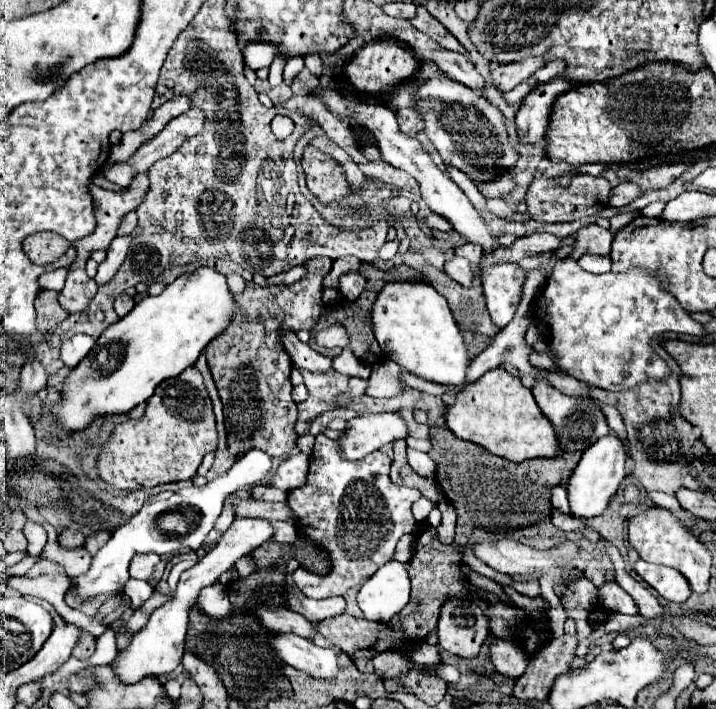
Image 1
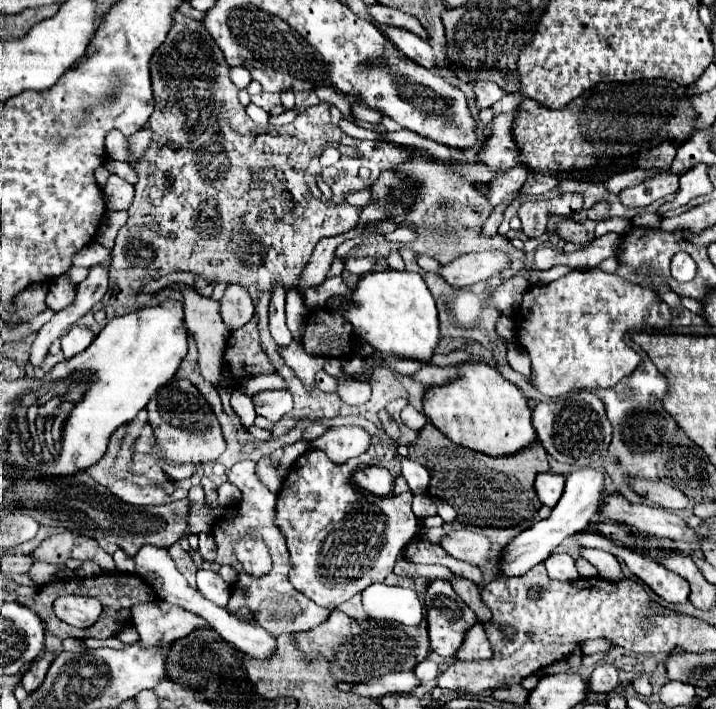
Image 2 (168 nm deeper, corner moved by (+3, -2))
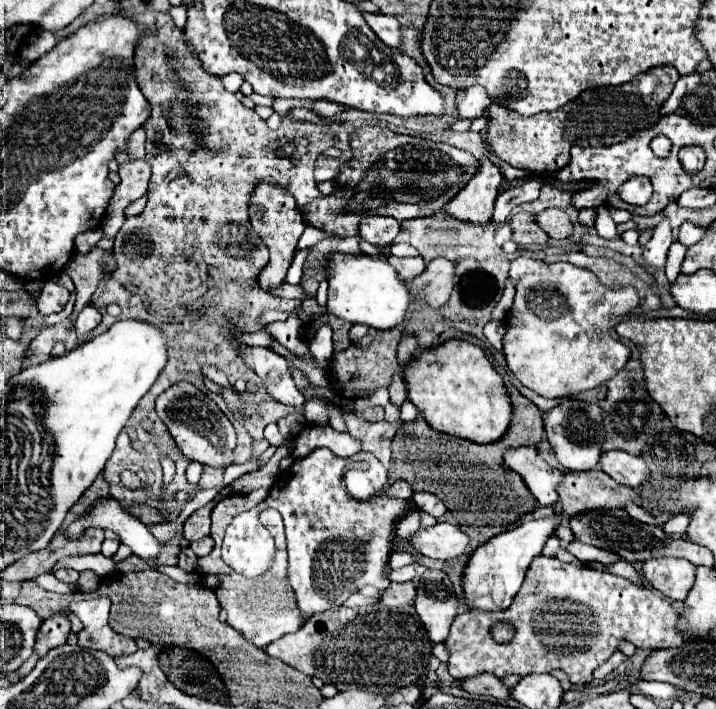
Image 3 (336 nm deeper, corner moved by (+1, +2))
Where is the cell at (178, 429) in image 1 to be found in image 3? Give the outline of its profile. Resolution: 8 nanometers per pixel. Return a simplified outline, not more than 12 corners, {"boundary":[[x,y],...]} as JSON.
{"boundary":[[195,385],[155,409],[187,459],[233,463],[235,429]]}

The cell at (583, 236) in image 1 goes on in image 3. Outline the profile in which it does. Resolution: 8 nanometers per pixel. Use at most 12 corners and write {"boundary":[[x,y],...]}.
{"boundary":[[561,207],[545,209],[535,221],[553,239],[567,239],[573,221]]}

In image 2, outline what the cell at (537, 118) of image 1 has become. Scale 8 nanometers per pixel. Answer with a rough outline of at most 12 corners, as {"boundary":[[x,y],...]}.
{"boundary":[[517,111],[491,121],[475,163],[507,171],[519,163],[511,125]]}

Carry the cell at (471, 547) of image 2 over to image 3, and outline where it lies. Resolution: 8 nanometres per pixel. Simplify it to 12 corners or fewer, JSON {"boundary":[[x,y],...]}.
{"boundary":[[437,523],[411,537],[431,559],[457,559],[469,547],[459,525]]}

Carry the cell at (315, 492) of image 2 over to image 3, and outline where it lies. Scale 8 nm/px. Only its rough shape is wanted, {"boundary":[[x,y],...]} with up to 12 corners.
{"boundary":[[321,447],[279,475],[289,583],[311,617],[389,587],[409,503],[355,499]]}

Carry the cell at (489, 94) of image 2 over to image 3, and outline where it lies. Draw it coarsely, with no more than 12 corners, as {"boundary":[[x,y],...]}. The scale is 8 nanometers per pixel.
{"boundary":[[473,85],[457,91],[459,119],[487,113],[491,95]]}

